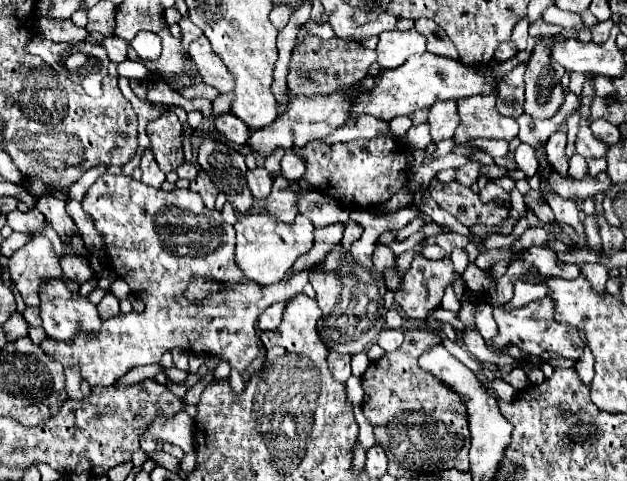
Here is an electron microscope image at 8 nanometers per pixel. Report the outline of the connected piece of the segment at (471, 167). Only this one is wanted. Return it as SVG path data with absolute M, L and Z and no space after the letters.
M468 161L466 165L462 165L462 167L456 169L456 177L454 177L454 179L456 179L458 183L466 185L466 187L472 187L472 183L476 183L476 179L480 177L480 169L482 169L480 163Z

